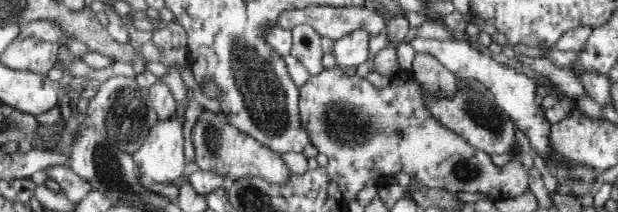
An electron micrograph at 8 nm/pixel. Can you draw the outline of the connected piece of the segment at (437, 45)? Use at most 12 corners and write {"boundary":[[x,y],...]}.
{"boundary":[[412,38],[460,78],[477,80],[547,157],[552,124],[536,84],[467,42]]}

